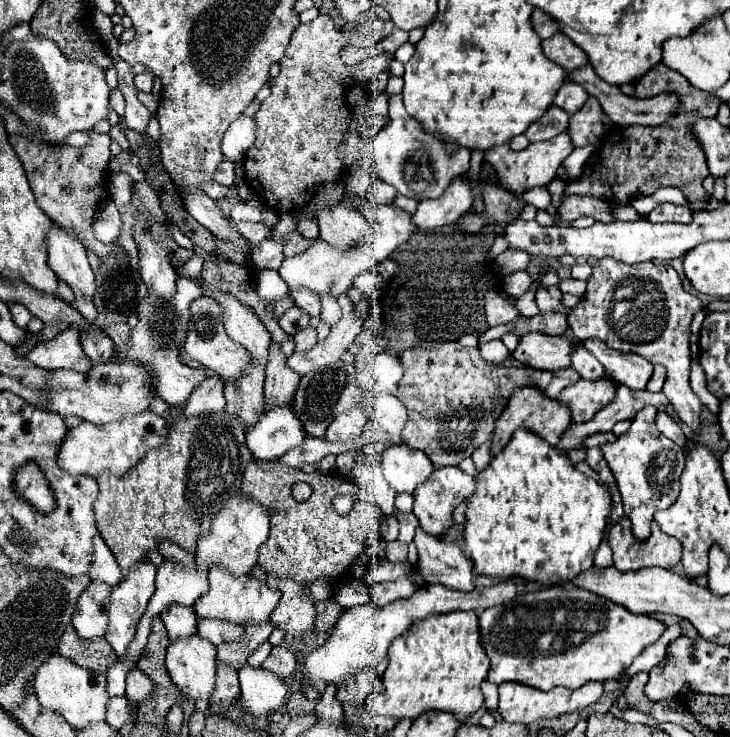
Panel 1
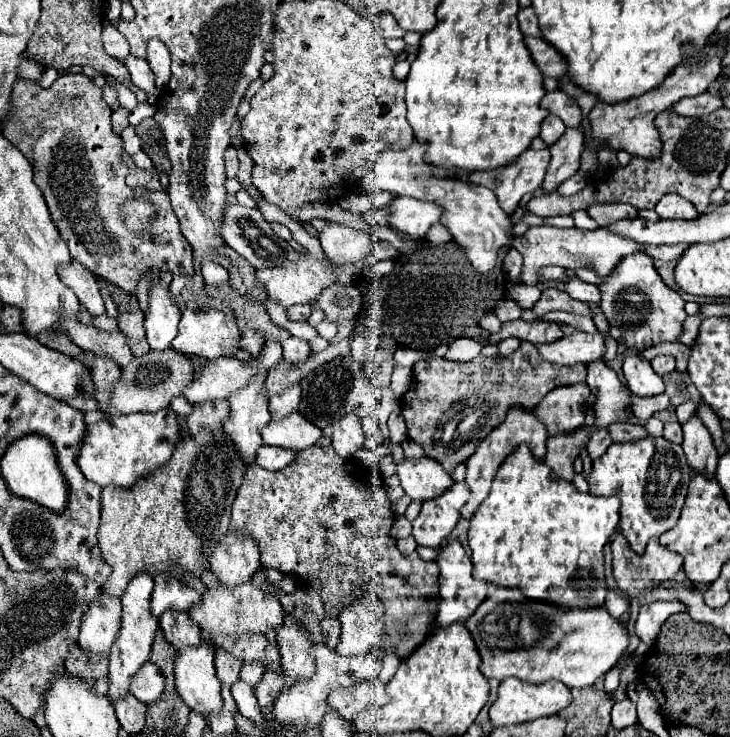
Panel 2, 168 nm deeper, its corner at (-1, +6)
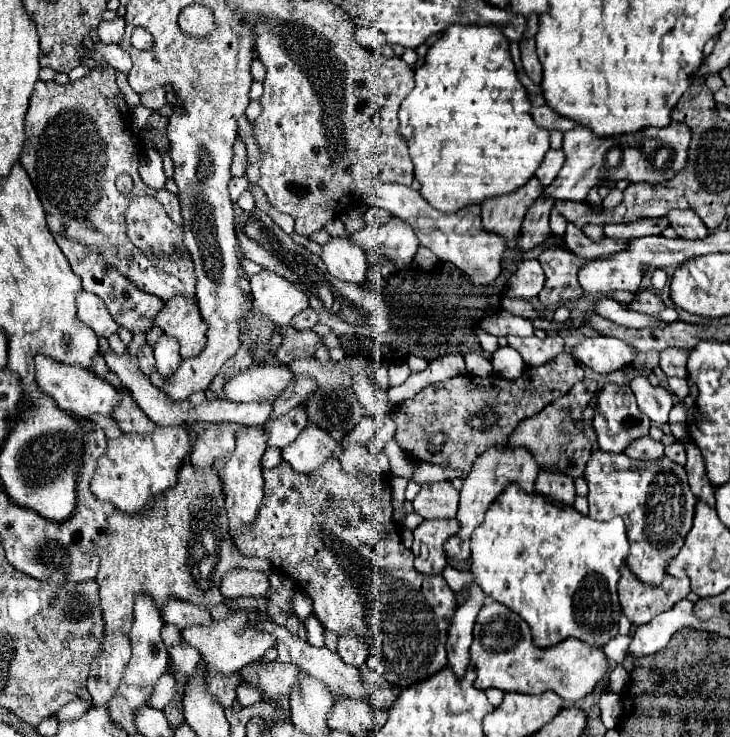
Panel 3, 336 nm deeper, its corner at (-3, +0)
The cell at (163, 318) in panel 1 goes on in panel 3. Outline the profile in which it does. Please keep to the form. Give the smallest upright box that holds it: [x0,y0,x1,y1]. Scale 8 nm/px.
[224,365,292,403]

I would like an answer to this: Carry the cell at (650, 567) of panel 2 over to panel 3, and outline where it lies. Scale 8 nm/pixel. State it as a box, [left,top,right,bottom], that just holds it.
[618,565,690,627]

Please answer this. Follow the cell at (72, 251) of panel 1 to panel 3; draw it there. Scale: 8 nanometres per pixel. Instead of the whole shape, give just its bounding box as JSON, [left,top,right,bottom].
[76,293,120,337]

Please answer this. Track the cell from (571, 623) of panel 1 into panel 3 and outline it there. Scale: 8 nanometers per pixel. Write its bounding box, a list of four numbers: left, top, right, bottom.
[470,599,608,703]

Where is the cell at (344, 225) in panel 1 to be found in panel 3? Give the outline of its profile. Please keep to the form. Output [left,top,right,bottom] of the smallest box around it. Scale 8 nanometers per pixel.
[322,239,366,285]

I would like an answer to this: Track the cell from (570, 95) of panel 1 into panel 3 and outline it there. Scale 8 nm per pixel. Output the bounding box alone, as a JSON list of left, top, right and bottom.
[530,105,574,131]

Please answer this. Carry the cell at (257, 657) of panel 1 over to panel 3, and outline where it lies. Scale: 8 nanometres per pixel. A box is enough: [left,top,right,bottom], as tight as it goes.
[236,685,262,707]

